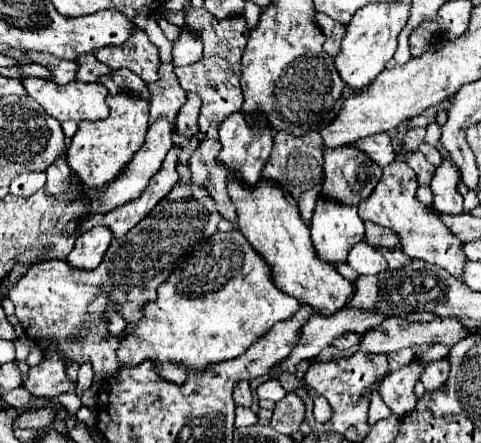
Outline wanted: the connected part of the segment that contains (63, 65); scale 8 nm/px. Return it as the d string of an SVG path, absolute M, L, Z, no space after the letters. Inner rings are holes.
M25 52L25 56L35 62L35 64L41 64L45 66L51 74L53 74L53 82L57 84L67 84L71 80L75 80L75 62L73 60L59 60L55 56L49 56L47 52Z

